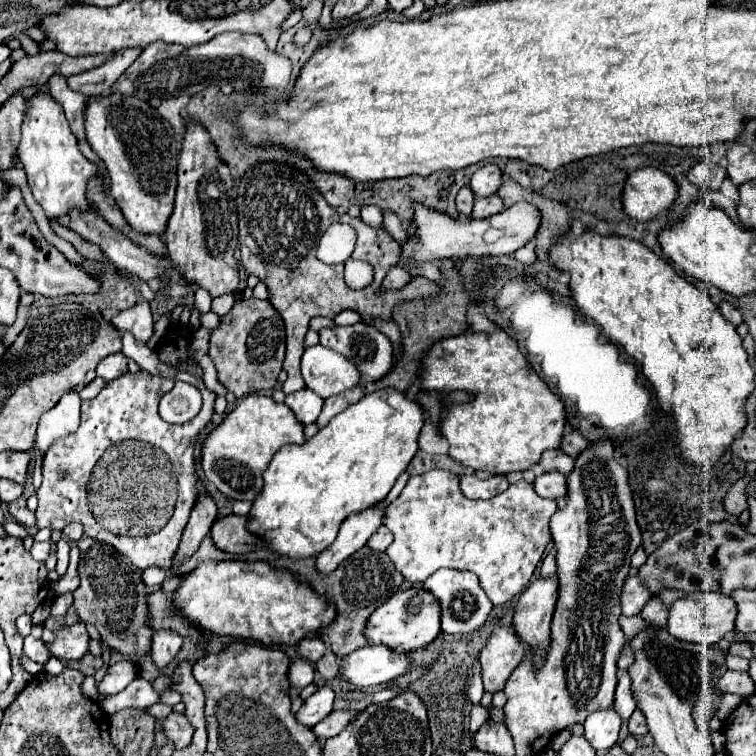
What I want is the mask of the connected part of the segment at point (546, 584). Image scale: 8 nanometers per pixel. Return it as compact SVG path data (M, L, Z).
M551 575L547 579L539 577L535 579L519 597L515 615L513 615L513 627L519 639L529 649L541 649L545 651L549 643L549 625L555 611L559 593L559 581L557 575Z

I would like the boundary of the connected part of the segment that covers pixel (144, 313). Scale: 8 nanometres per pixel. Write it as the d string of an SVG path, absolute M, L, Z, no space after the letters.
M143 299L135 307L125 309L113 319L113 325L119 331L131 331L139 341L147 343L153 337L153 319L151 319L151 307Z

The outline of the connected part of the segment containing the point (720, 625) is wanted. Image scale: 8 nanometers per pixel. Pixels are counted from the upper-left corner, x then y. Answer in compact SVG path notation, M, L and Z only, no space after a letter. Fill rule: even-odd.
M689 593L681 599L677 599L669 607L669 619L667 619L667 631L681 639L681 641L691 641L699 645L711 645L719 643L733 627L735 627L735 615L737 615L737 605L729 595L721 593Z

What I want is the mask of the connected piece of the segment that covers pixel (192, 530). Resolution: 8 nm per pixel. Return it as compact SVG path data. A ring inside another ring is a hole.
M201 495L191 517L189 517L189 523L183 531L183 537L181 537L181 545L173 557L173 565L171 567L177 567L181 563L185 563L201 545L201 539L209 533L213 521L215 521L215 515L217 515L217 507L215 507L215 501L211 495Z

